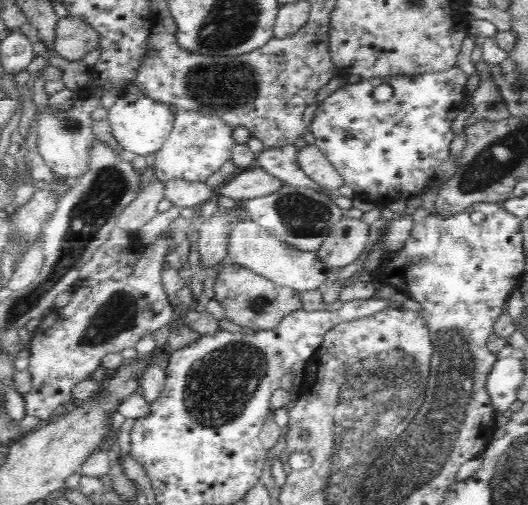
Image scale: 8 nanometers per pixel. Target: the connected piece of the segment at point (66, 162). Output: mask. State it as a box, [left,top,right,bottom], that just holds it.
[37,97,100,179]

